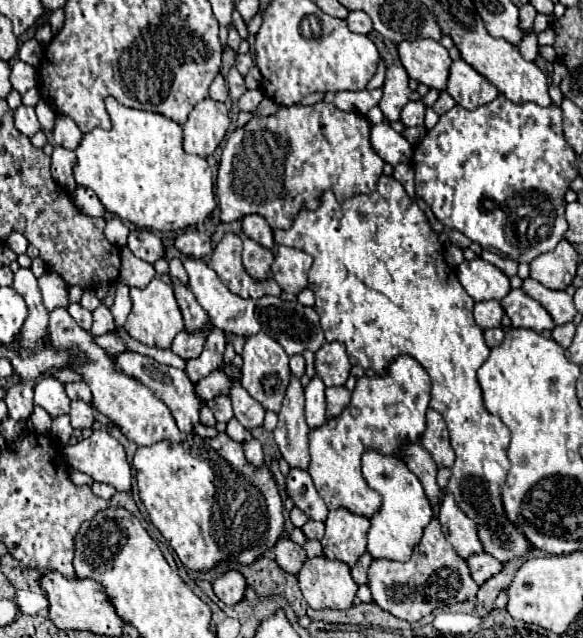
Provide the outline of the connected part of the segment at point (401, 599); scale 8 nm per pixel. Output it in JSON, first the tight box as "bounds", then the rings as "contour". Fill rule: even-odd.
{"bounds":[367,518,479,622],"contour":[[[433,518],[427,524],[421,542],[413,550],[411,560],[407,562],[393,562],[385,558],[373,560],[369,566],[367,586],[371,588],[373,602],[379,604],[379,608],[407,622],[417,622],[423,616],[431,614],[435,608],[453,606],[457,602],[475,598],[479,590],[477,582],[471,578],[467,562],[445,540],[439,518]]]}

